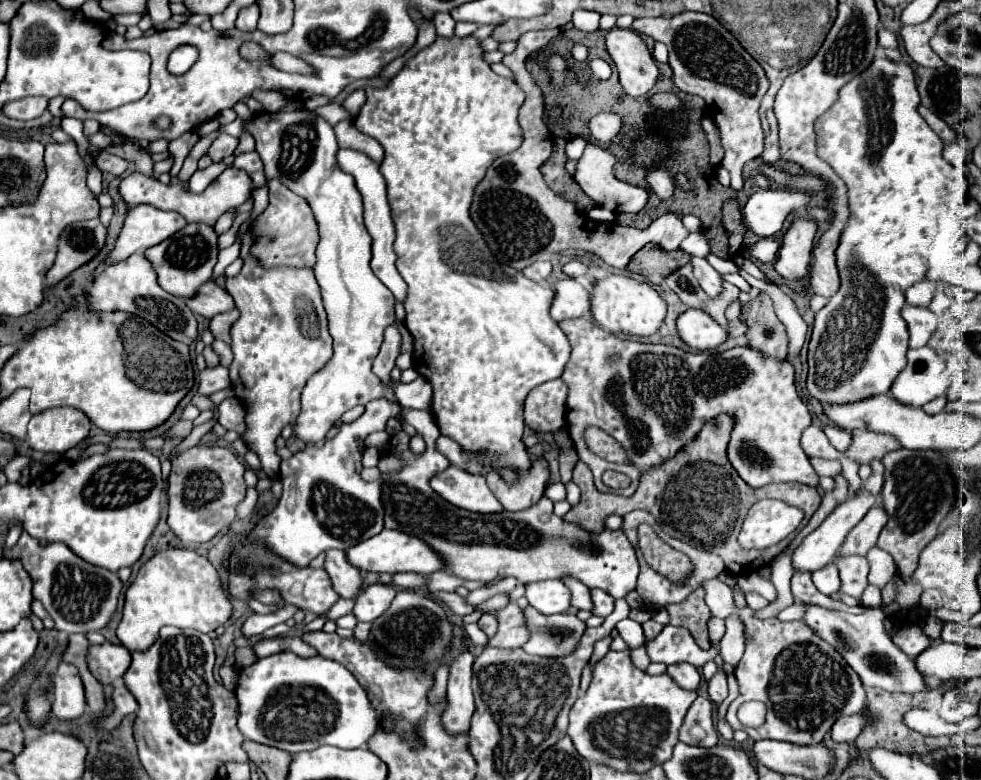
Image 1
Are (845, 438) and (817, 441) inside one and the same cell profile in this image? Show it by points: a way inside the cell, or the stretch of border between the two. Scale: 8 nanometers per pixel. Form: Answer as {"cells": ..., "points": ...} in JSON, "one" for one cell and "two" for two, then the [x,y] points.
{"cells":"two","points":[[822,427],[831,445],[843,455]]}

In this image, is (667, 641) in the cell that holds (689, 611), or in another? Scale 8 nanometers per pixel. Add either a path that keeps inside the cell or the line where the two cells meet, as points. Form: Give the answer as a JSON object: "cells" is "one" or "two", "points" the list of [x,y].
{"cells":"two","points":[[669,624],[687,629],[693,635],[697,645],[705,651],[710,649],[710,642]]}

